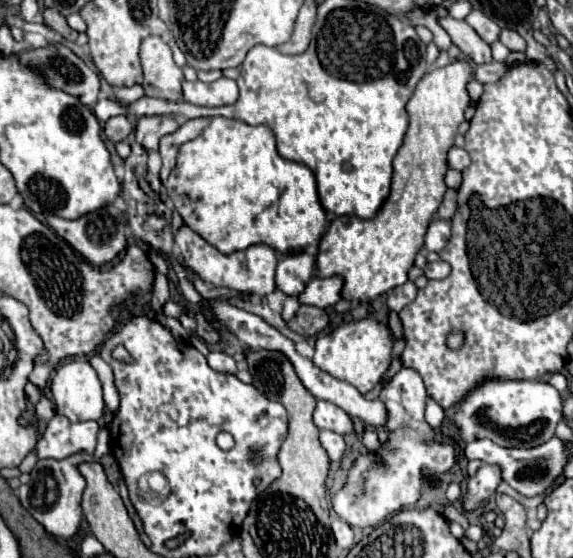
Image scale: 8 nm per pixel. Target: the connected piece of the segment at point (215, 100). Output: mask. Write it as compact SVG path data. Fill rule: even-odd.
M220 78L216 82L182 82L182 96L196 106L226 106L238 100L238 86L234 80Z

